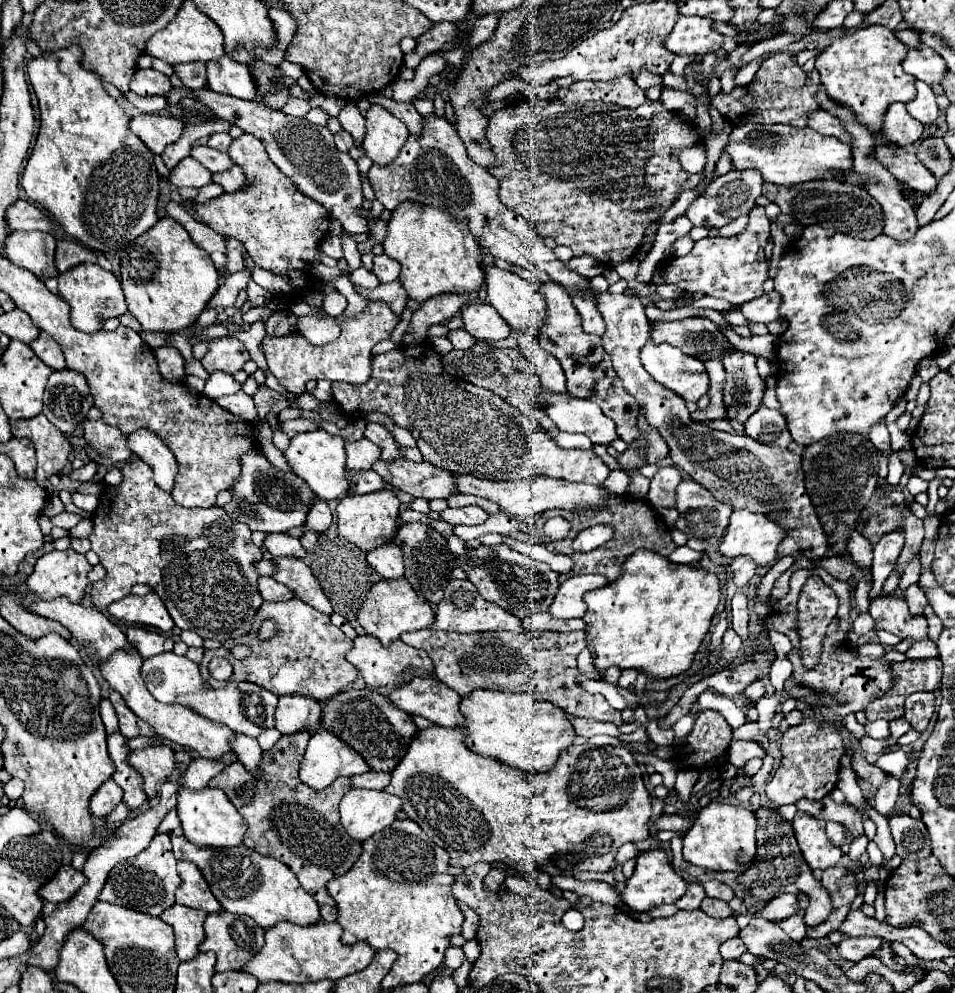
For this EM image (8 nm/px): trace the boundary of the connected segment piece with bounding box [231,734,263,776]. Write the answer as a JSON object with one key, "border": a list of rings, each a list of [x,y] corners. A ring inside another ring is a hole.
{"border":[[[237,734],[231,746],[233,746],[233,750],[235,750],[239,762],[241,762],[247,770],[251,770],[251,774],[259,776],[259,760],[261,760],[261,754],[263,754],[259,742],[257,742],[255,738]]]}

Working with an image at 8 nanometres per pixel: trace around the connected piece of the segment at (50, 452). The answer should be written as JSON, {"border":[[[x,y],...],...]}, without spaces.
{"border":[[[37,414],[29,420],[11,420],[13,436],[25,436],[35,444],[37,450],[37,484],[51,492],[49,476],[57,474],[67,462],[71,444],[65,434],[55,428],[45,414]]]}

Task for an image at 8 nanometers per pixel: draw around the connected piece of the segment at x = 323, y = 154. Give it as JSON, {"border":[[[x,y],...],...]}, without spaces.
{"border":[[[185,86],[171,88],[171,92],[167,94],[167,104],[179,104],[187,94],[191,94],[201,104],[205,104],[215,116],[231,120],[243,132],[255,134],[259,140],[265,140],[267,152],[273,164],[279,166],[279,170],[283,170],[285,176],[291,178],[291,182],[297,186],[299,192],[321,202],[331,214],[331,218],[337,218],[343,224],[347,234],[367,232],[365,218],[355,214],[355,210],[361,208],[361,202],[363,202],[357,162],[349,154],[339,152],[335,148],[333,134],[329,132],[327,126],[317,126],[305,118],[287,116],[261,102],[249,102],[249,100],[239,100],[233,96],[223,96],[223,94],[211,92],[209,88],[203,88],[203,90],[191,90]]]}

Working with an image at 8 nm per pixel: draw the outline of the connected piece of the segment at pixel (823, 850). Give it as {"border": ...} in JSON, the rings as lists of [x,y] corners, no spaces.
{"border":[[[797,812],[793,820],[793,830],[803,852],[805,862],[811,870],[825,870],[837,866],[843,858],[839,846],[833,846],[825,836],[825,820],[817,820],[809,814]]]}

